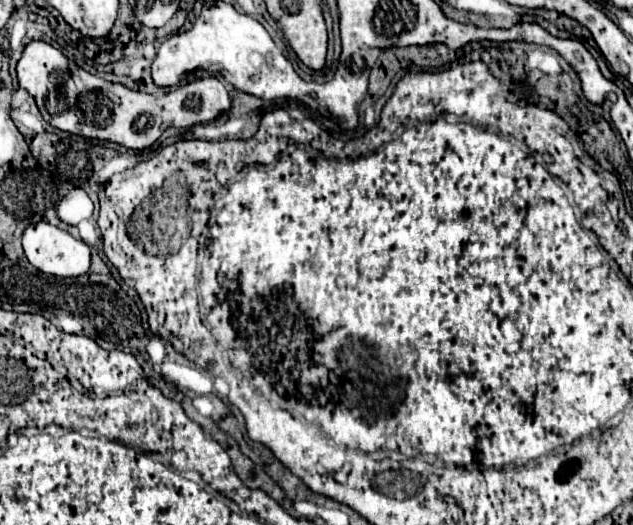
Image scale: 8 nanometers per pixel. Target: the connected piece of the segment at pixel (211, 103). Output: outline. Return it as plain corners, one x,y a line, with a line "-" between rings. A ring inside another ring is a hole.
46,42
26,44
18,60
18,84
34,96
42,118
54,128
84,138
118,142
132,150
152,146
170,126
188,128
200,122
212,122
232,108
226,88
216,78
190,82
164,96
150,96
88,74

